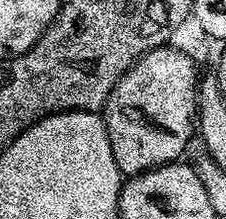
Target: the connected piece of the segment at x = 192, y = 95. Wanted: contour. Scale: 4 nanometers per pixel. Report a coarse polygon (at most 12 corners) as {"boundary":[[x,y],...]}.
{"boundary":[[144,53],[104,108],[123,176],[181,160],[200,74]]}

